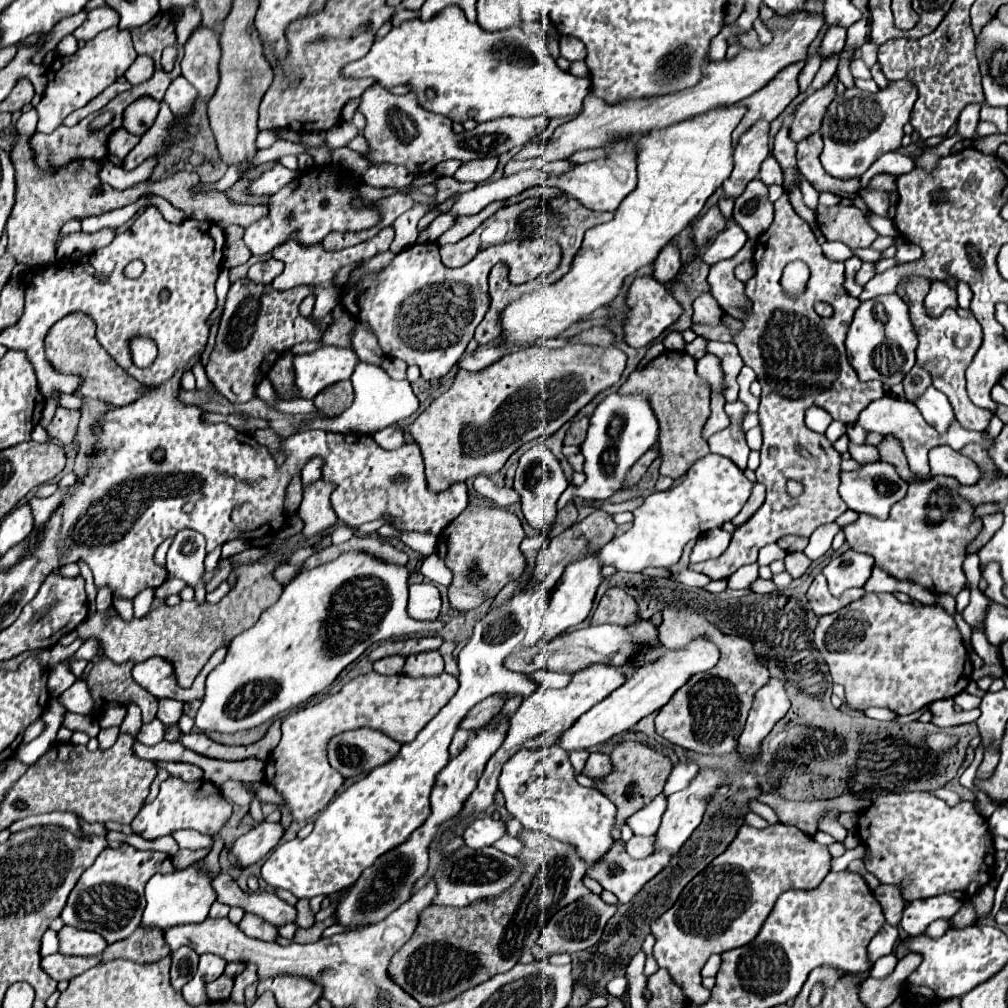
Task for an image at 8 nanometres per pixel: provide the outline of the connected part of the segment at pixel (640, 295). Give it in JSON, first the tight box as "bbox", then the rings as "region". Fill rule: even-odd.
{"bbox":[623,276,683,348],"region":[[[651,276],[635,278],[631,288],[627,290],[625,302],[629,310],[627,310],[627,318],[623,320],[623,340],[633,348],[649,346],[661,332],[665,332],[683,314],[681,304],[671,296],[671,292],[665,286],[657,284],[657,280],[653,280]]]}

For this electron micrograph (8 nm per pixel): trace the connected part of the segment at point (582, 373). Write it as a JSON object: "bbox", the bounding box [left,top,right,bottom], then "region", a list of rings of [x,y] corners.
{"bbox":[403,344,627,492],"region":[[[567,344],[563,348],[557,348],[557,350],[547,350],[547,348],[527,348],[527,350],[521,350],[521,352],[515,352],[515,354],[509,354],[505,358],[501,358],[499,362],[491,364],[489,368],[483,368],[481,372],[465,372],[465,370],[459,370],[457,374],[457,380],[455,384],[445,392],[441,394],[439,398],[435,398],[409,426],[403,428],[403,432],[409,432],[413,436],[413,440],[421,446],[421,452],[423,452],[423,462],[425,462],[425,478],[427,478],[427,486],[431,492],[443,492],[447,490],[449,486],[453,486],[455,482],[463,482],[471,476],[479,476],[479,474],[485,474],[485,476],[491,476],[495,472],[499,472],[503,468],[503,464],[507,462],[507,458],[519,448],[523,446],[525,442],[533,440],[533,438],[539,438],[539,436],[551,436],[557,428],[561,428],[569,418],[573,418],[587,402],[591,402],[591,398],[601,392],[603,388],[609,388],[613,384],[619,382],[621,378],[621,372],[625,370],[625,360],[627,356],[617,350],[617,348],[599,348],[599,346],[585,346],[585,344]]]}

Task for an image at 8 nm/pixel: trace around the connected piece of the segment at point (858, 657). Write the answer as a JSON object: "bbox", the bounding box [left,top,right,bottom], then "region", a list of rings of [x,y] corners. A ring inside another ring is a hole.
{"bbox":[813,594,973,716],"region":[[[863,594],[859,600],[847,604],[845,608],[821,616],[815,628],[813,642],[817,644],[821,656],[825,658],[833,682],[845,688],[845,698],[855,710],[877,706],[877,708],[889,708],[895,714],[905,716],[925,708],[935,700],[957,696],[971,682],[973,666],[969,654],[965,654],[965,646],[957,630],[957,624],[953,616],[947,614],[937,604],[915,606],[915,604],[901,604],[891,594]]]}

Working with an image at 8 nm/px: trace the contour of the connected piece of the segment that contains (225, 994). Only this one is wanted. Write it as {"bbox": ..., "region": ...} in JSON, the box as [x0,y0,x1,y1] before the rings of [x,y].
{"bbox":[207,974,233,1000],"region":[[[221,974],[215,982],[207,984],[207,996],[209,1000],[227,1000],[233,990],[233,978]]]}

